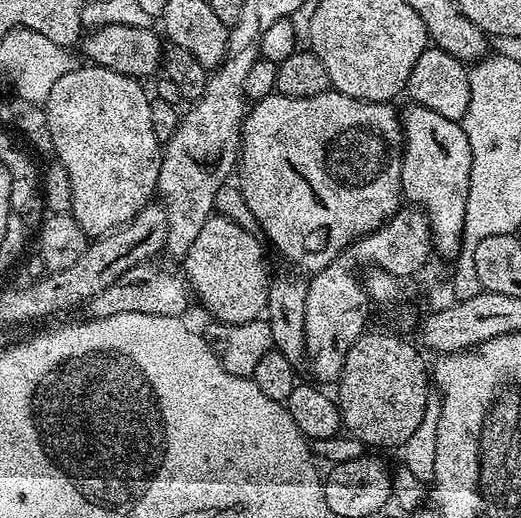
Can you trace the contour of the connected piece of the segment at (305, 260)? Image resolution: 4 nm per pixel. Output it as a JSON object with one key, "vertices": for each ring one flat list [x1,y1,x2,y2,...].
{"vertices":[[329,90,318,94,314,98,290,98,273,94,255,101,247,109,242,123,242,143,238,151,238,176,240,180,238,187,245,198,254,218,259,224,259,231,268,235,267,243,277,248,286,259,300,268,312,268,319,270,335,260,344,249,350,247,355,240,367,236,369,232,376,232,383,224,402,207,402,193,400,183,402,182,402,162,404,161,404,125,399,111,392,109,391,103,370,102,350,98,346,94,335,90]]}

